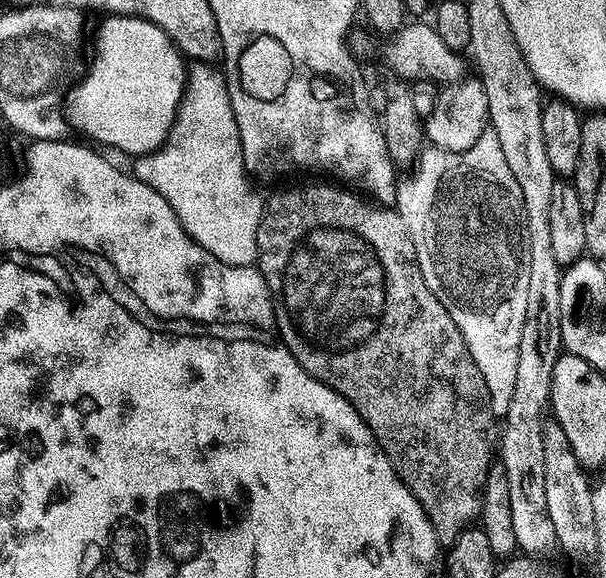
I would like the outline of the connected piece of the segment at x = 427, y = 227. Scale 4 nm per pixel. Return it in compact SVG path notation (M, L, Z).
M489 126L469 151L462 153L464 160L475 173L471 180L439 180L435 172L423 172L416 180L398 181L399 189L394 207L405 222L413 238L415 260L425 278L425 286L433 290L436 298L449 310L449 318L457 322L457 330L469 346L485 386L489 386L489 398L493 414L497 418L507 415L513 398L513 382L517 382L517 350L521 346L521 329L525 326L525 306L529 306L529 270L525 259L525 225L523 222L523 199L521 186L505 162L501 142Z

